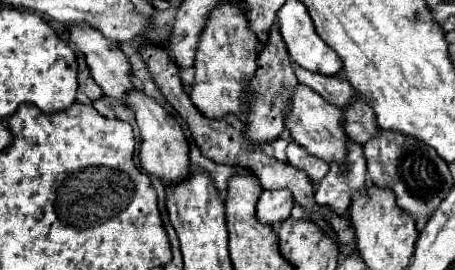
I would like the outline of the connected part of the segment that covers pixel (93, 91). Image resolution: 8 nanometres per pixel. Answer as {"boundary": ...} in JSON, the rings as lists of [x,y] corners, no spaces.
{"boundary":[[[79,63],[79,91],[85,93],[89,99],[97,99],[97,97],[103,95],[101,87],[93,81],[89,67],[85,63]]]}

